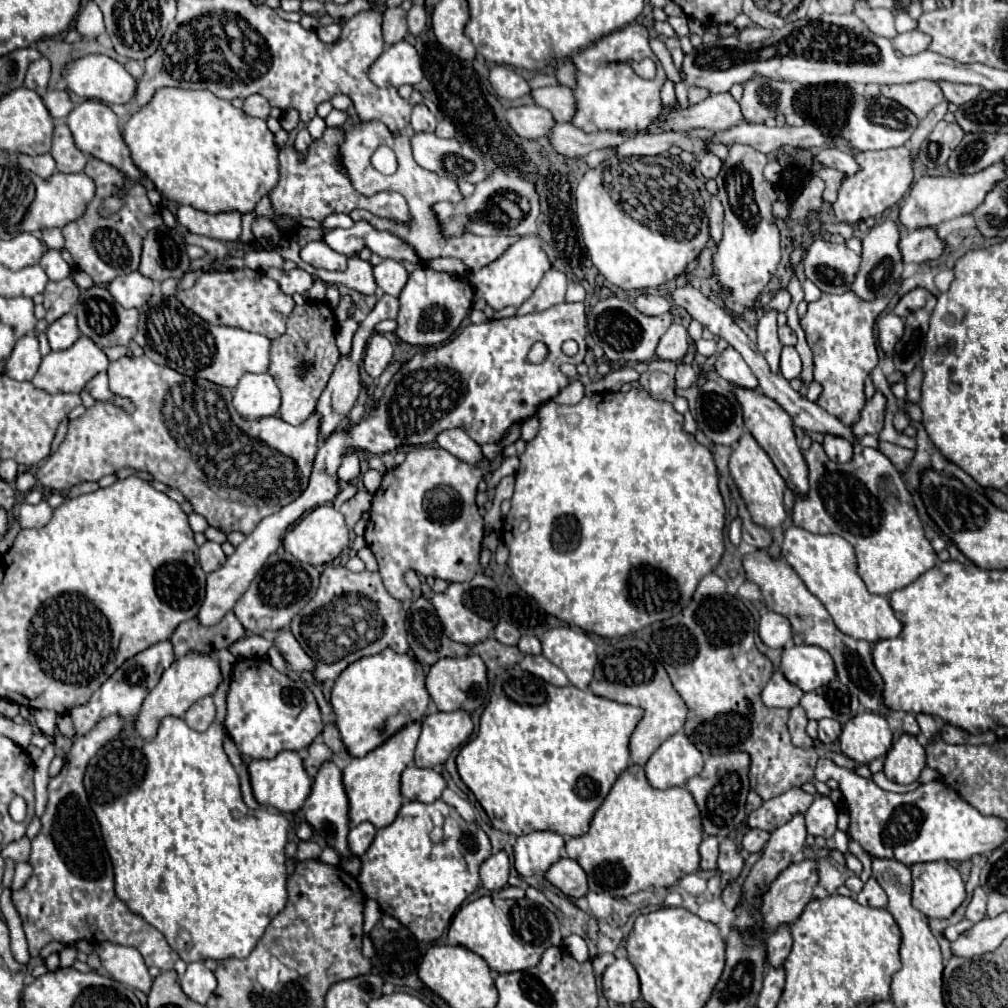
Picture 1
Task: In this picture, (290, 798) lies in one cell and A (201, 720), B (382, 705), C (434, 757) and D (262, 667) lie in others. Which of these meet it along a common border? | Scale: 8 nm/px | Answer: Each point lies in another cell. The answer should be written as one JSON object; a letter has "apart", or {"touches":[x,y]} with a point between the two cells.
{"A":"apart","B":"apart","C":"apart","D":{"touches":[276,754]}}

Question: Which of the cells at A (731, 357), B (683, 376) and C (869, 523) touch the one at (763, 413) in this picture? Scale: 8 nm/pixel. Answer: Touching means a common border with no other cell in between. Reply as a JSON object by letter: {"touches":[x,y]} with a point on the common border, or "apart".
{"A":{"touches":[742,386]},"B":"apart","C":{"touches":[807,475]}}

